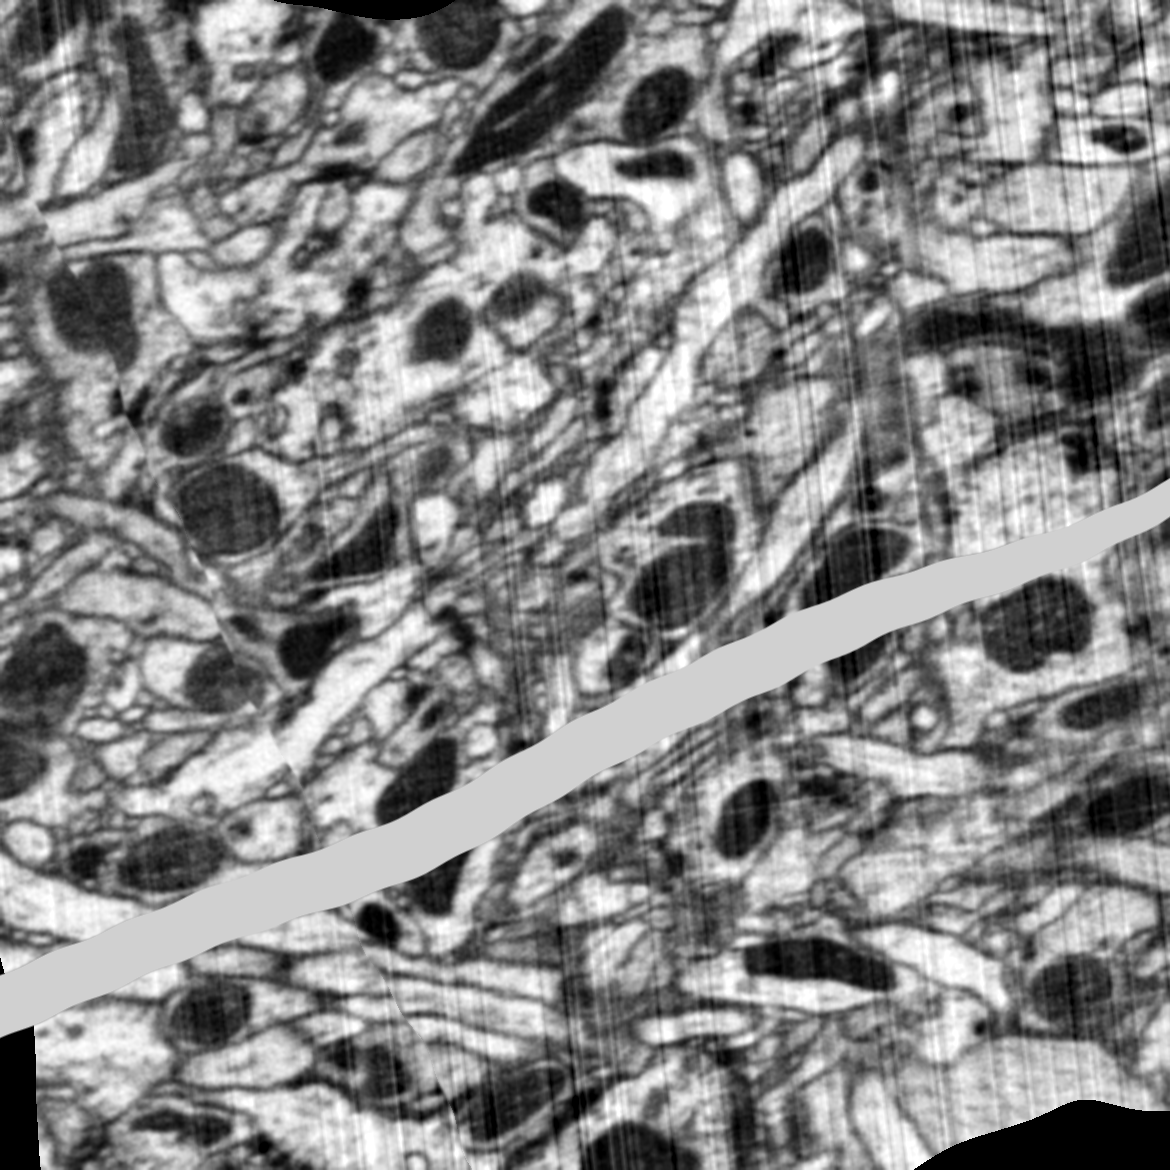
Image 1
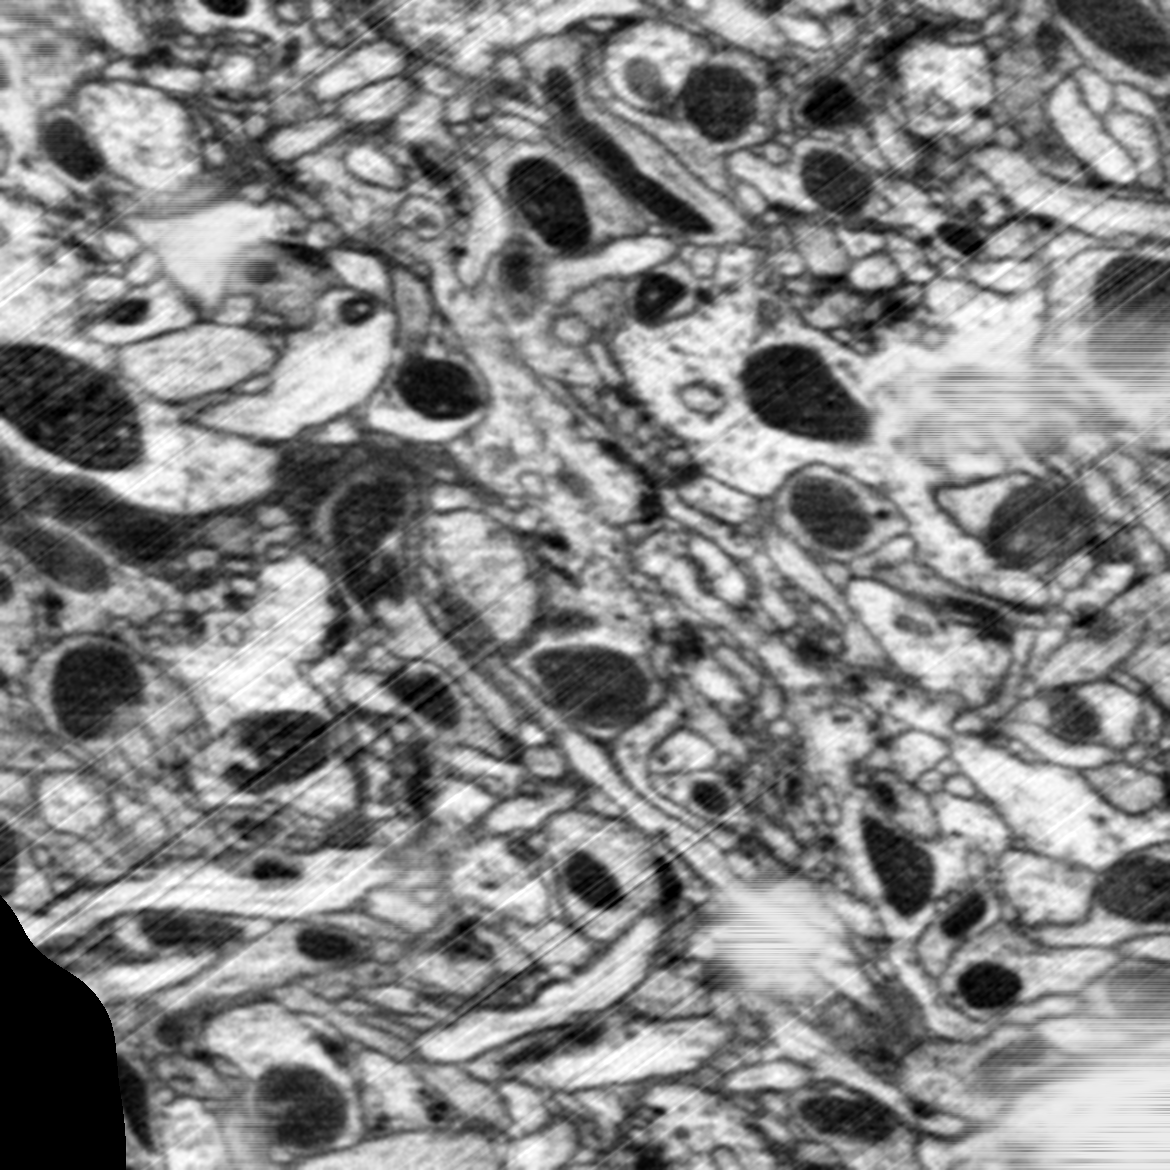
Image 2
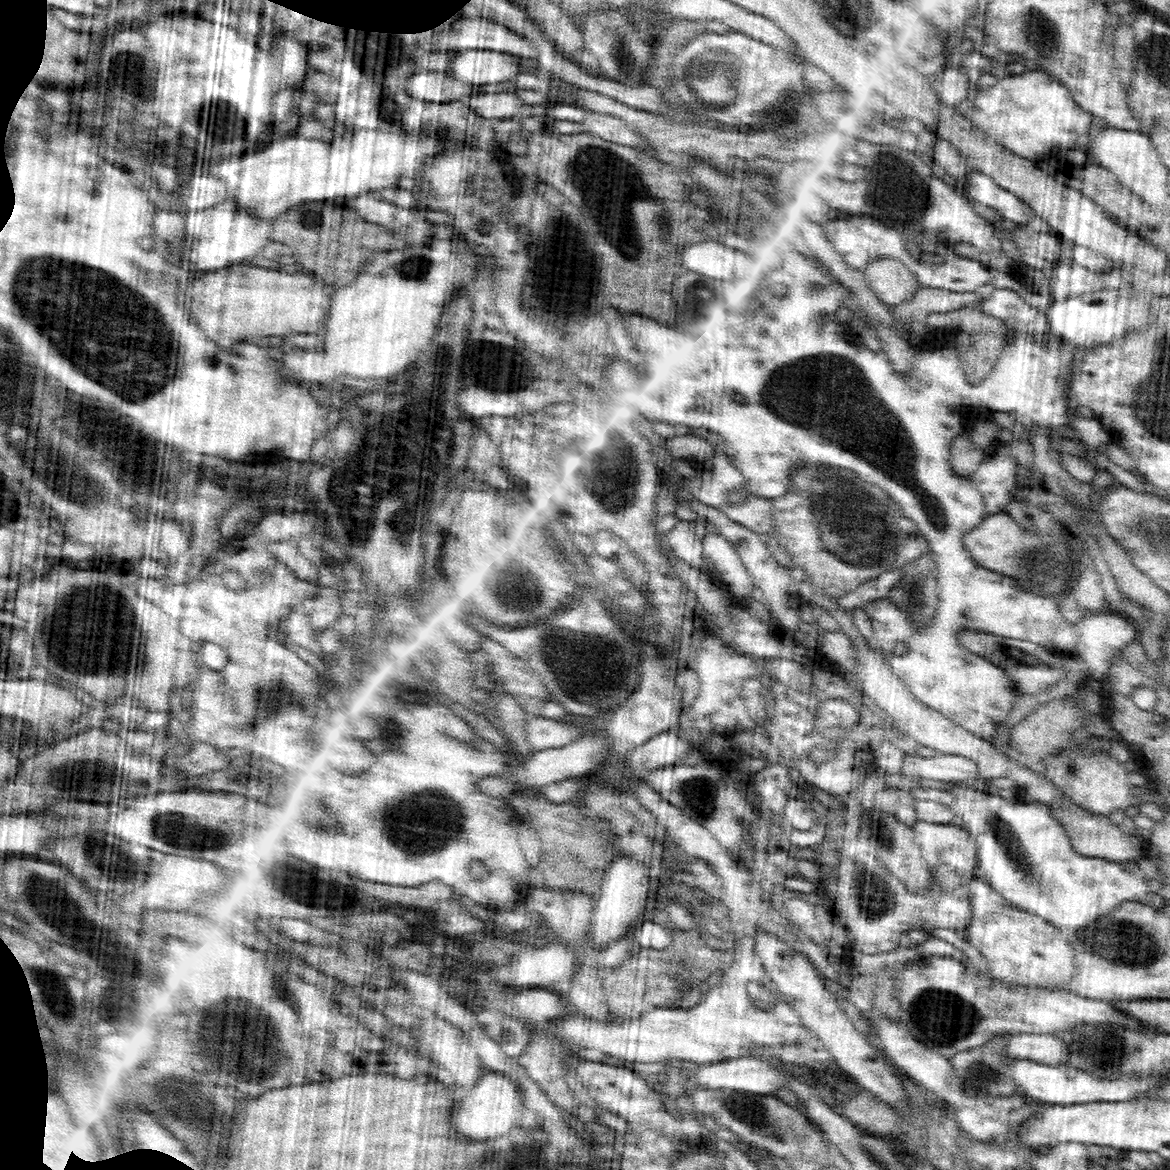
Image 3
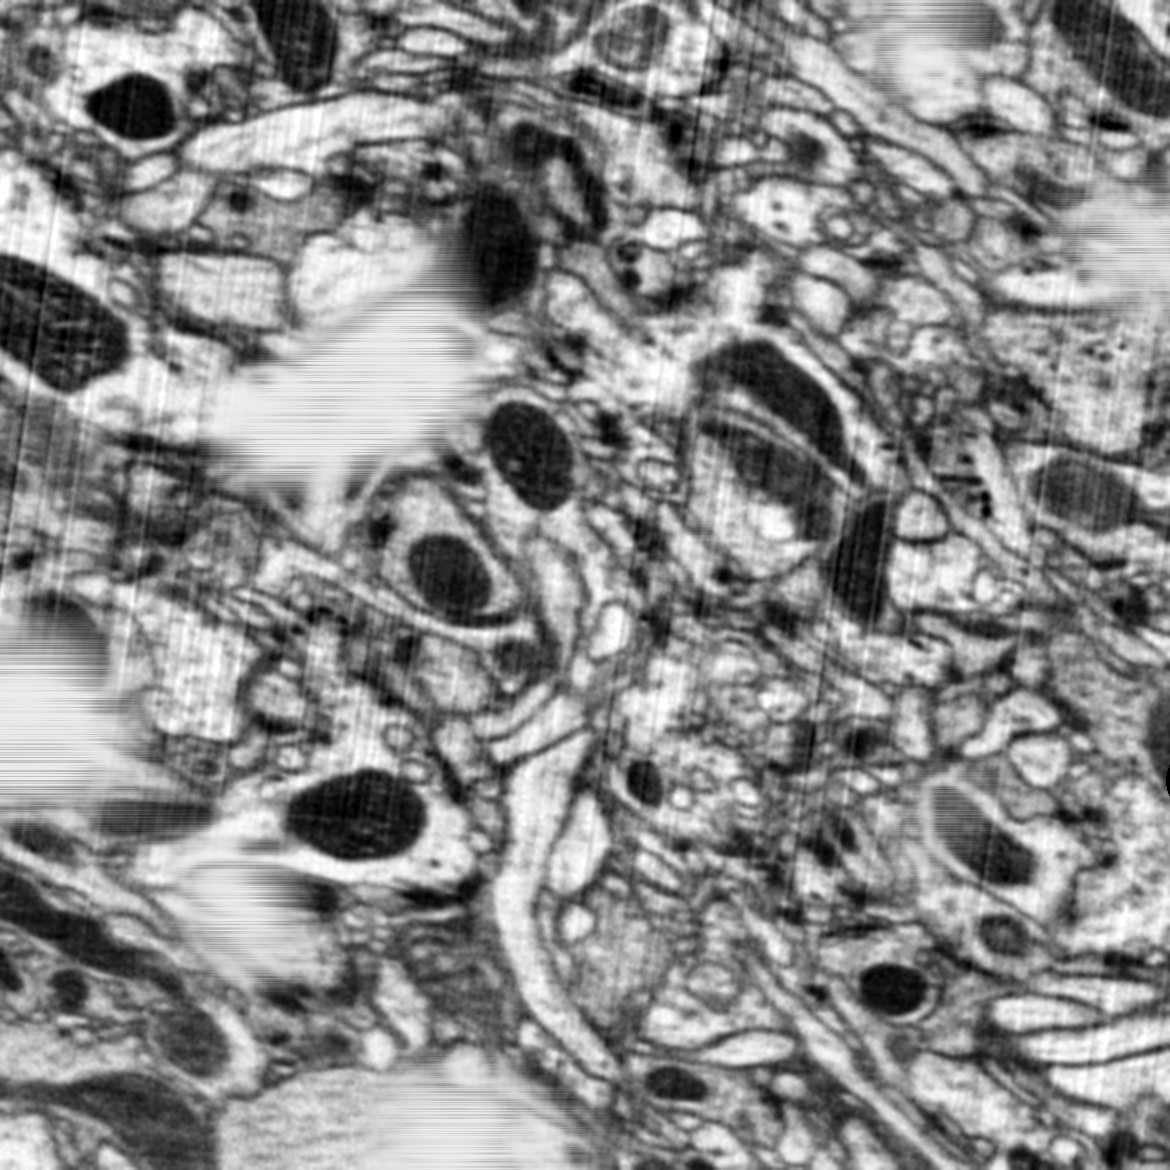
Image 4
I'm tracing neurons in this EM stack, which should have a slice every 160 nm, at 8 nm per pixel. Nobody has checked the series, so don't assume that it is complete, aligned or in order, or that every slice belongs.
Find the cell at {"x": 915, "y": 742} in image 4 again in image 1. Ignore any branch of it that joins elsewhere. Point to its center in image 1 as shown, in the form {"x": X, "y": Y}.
{"x": 385, "y": 706}

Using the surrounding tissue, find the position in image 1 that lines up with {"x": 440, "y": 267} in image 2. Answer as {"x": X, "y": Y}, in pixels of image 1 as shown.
{"x": 771, "y": 147}

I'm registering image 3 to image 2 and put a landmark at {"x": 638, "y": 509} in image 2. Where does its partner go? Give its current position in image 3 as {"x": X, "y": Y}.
{"x": 663, "y": 499}

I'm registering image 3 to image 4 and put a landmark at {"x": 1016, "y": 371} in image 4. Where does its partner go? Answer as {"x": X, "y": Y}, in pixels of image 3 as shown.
{"x": 1090, "y": 404}

